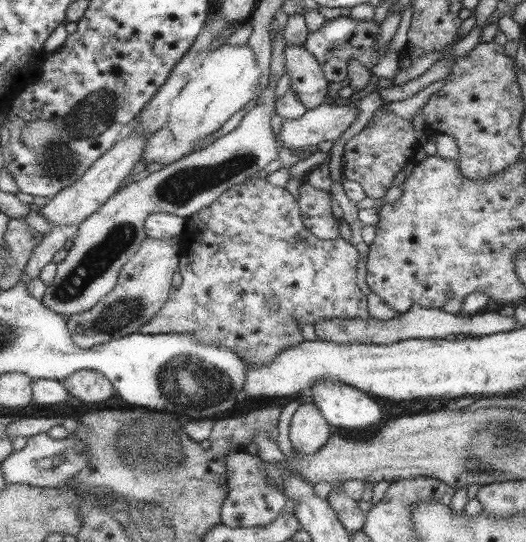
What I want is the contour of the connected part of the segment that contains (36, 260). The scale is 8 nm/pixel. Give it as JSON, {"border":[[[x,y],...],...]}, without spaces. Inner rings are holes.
{"border":[[[66,225],[65,227],[53,226],[49,234],[45,234],[43,241],[39,242],[37,247],[34,247],[33,255],[29,258],[29,263],[23,271],[21,280],[25,284],[29,284],[33,279],[38,277],[45,265],[51,263],[54,255],[59,250],[64,249],[66,239],[73,240],[77,233],[78,225]]]}

